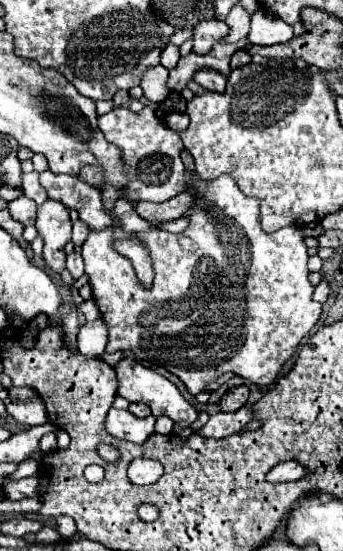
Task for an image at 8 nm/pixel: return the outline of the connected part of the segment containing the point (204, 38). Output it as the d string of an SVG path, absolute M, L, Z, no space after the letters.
M220 19L202 21L202 23L198 23L198 25L194 27L194 37L192 37L194 47L192 47L192 51L194 51L194 53L200 53L200 55L210 53L210 49L212 49L220 39L224 39L228 33L230 33L230 27L228 27L224 21L220 21Z

